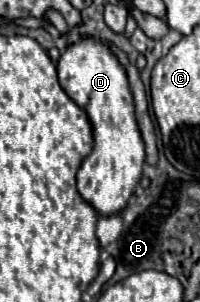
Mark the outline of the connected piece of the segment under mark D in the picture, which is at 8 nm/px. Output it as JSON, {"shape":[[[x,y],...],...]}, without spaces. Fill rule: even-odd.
{"shape":[[[82,37],[78,43],[72,43],[66,47],[66,51],[58,59],[58,79],[66,95],[82,109],[86,109],[92,129],[94,129],[94,149],[92,153],[82,161],[76,181],[78,181],[78,193],[100,213],[100,215],[112,215],[120,213],[130,195],[134,193],[142,167],[144,167],[144,141],[140,137],[136,117],[134,117],[134,101],[132,101],[132,91],[128,85],[128,75],[114,51],[104,45],[96,37]]]}

